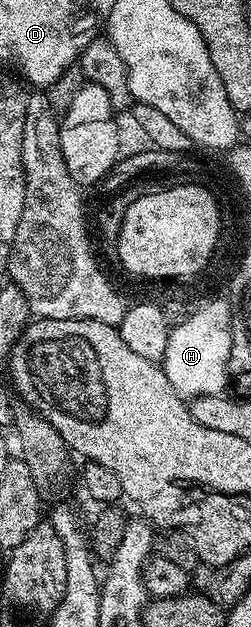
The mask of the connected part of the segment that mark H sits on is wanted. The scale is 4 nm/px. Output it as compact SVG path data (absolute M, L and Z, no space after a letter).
M224 303L208 304L208 308L190 315L184 323L170 329L162 368L174 391L185 399L202 395L223 394L229 384L228 360L232 346L232 326L228 323Z

